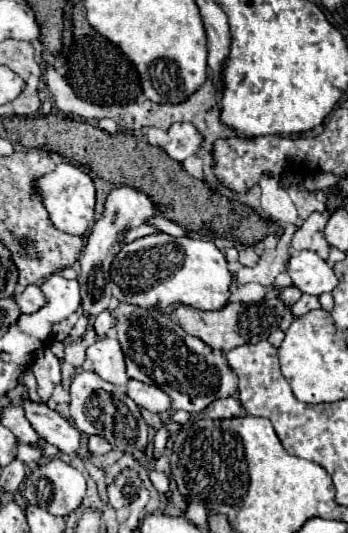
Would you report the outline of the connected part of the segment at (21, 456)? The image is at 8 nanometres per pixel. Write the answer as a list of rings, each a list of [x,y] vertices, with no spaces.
[[[19,446],[19,450],[17,450],[17,460],[21,460],[21,462],[39,462],[43,456],[41,456],[41,450],[37,448],[29,448],[29,446]]]

